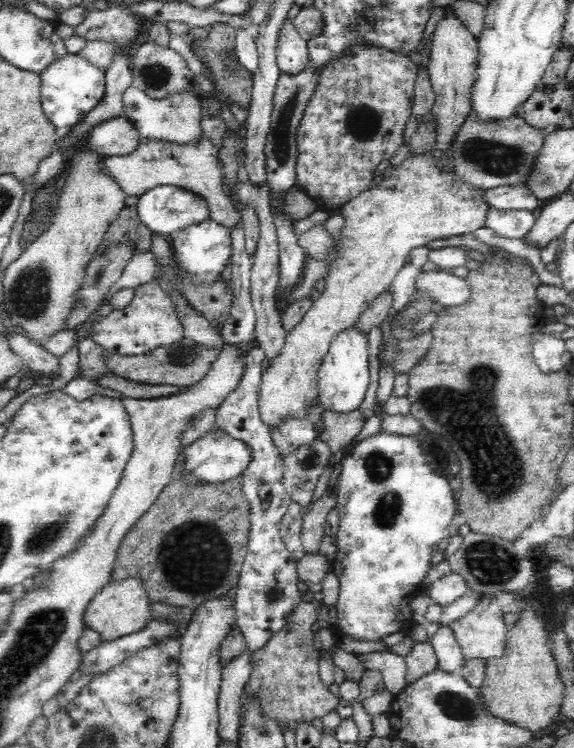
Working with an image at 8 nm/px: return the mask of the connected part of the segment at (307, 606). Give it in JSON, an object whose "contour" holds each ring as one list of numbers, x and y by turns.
{"contour":[[316,599,312,602,302,601,287,618,286,626,273,634,265,647,252,654,252,670,245,690,249,694,257,694,262,710,266,710,266,715,278,719,281,729,286,724,293,730,299,721,313,724,316,718,322,719,339,703,340,697,327,689,318,671,322,651,314,647,312,624,317,622,320,605,322,602]]}

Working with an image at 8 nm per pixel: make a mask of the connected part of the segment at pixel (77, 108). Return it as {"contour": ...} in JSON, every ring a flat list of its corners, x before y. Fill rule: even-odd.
{"contour":[[80,52,67,53,50,62,39,74,41,104,48,120,61,132,81,121,106,94,105,71,88,62]]}

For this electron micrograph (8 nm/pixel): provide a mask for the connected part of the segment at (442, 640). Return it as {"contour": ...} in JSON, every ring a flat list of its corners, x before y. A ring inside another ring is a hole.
{"contour":[[449,624,439,625,438,631,430,638,430,641,438,659,437,668,440,670,453,672,465,664,464,655]]}

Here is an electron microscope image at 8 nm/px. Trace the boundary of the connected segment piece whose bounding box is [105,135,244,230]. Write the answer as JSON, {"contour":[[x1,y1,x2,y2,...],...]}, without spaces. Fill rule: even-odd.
{"contour":[[206,135,201,138,201,141,197,145,196,143,178,145,166,141,140,137,138,148,136,148,132,154,127,154,126,156,108,156,105,166,109,167,109,173,113,174,113,177,117,179,117,183,122,187,122,190,125,191,126,196,140,196,147,190,152,190,155,186,164,186,168,184,170,186,179,186,194,191,208,203,209,218,232,230,236,227,244,226,244,222,241,217,241,211,233,204,230,197,224,193,224,176,222,176,222,169,220,169,218,161,216,161,218,156,218,149,215,148,214,144]]}

